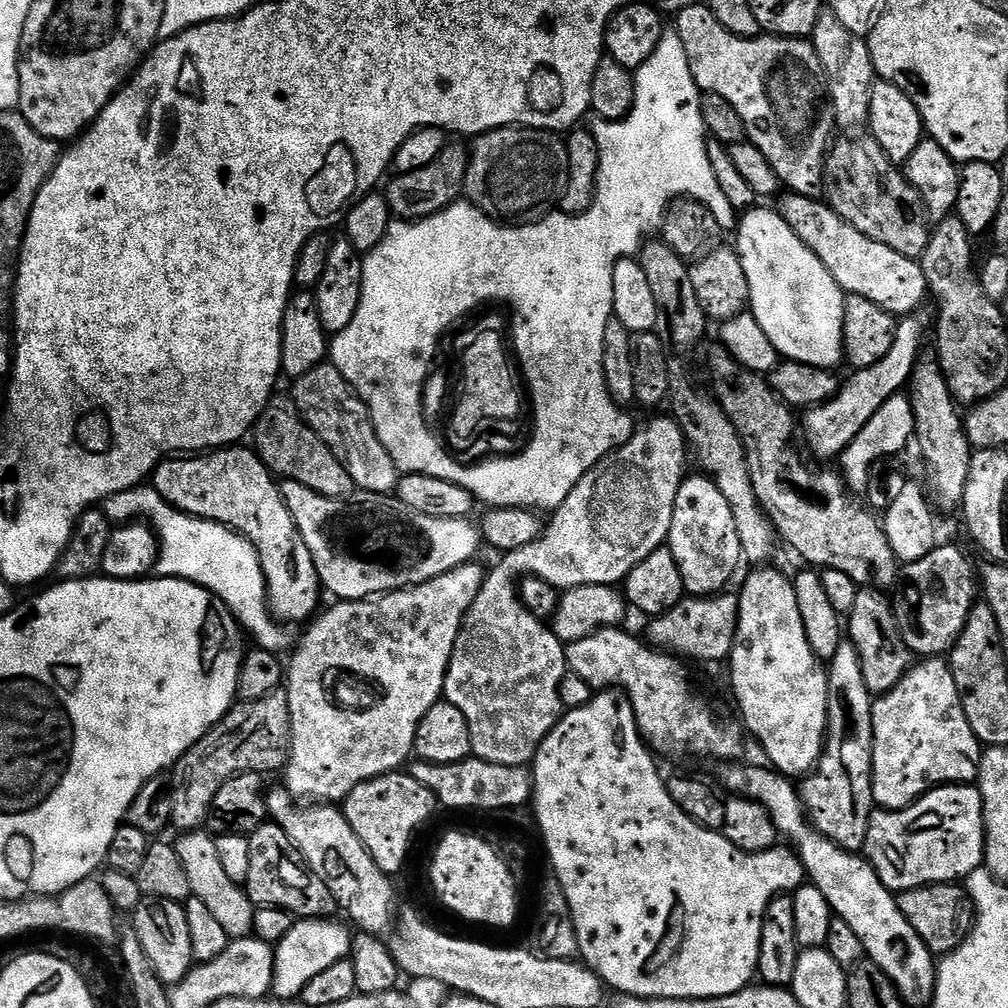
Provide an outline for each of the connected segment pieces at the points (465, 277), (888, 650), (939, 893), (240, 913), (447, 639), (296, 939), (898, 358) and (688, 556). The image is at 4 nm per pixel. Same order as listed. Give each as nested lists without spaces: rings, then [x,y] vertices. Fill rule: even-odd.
[[[674,30],[665,31],[662,42],[650,54],[650,58],[641,68],[635,69],[636,78],[636,106],[626,120],[603,120],[592,118],[587,121],[587,131],[596,137],[598,150],[600,151],[600,173],[596,179],[596,197],[588,212],[581,216],[556,216],[545,215],[535,222],[525,222],[519,226],[505,226],[503,223],[491,220],[491,218],[477,208],[471,202],[457,202],[444,208],[438,214],[428,216],[425,220],[402,220],[393,219],[392,225],[386,230],[386,238],[378,242],[373,252],[363,257],[364,281],[362,282],[362,302],[358,302],[358,314],[346,330],[335,333],[330,340],[330,362],[346,378],[346,382],[356,391],[357,396],[368,405],[368,412],[374,422],[374,430],[386,446],[390,458],[394,458],[396,467],[401,473],[407,474],[417,472],[423,476],[442,478],[446,482],[454,482],[476,497],[481,505],[493,508],[531,508],[533,510],[555,510],[578,486],[580,479],[588,473],[591,468],[621,448],[631,438],[634,431],[634,423],[627,416],[625,409],[613,400],[608,393],[606,378],[602,368],[602,354],[606,342],[606,326],[614,318],[612,303],[614,302],[614,266],[620,260],[632,258],[640,252],[652,232],[661,227],[664,223],[664,215],[668,212],[669,204],[681,198],[696,200],[705,204],[714,214],[714,218],[725,229],[732,230],[738,224],[738,210],[730,206],[726,194],[722,194],[722,186],[718,186],[718,178],[714,178],[714,170],[710,166],[708,157],[708,140],[706,129],[702,118],[702,106],[700,105],[701,90],[694,82],[694,74],[690,74],[690,62],[686,58],[686,46],[682,46],[682,38]],[[491,300],[497,300],[500,304],[509,304],[512,307],[512,320],[510,316],[510,340],[514,345],[515,355],[518,357],[522,367],[519,369],[521,379],[526,381],[527,391],[530,393],[530,407],[532,411],[540,413],[540,428],[536,428],[536,444],[528,448],[528,456],[520,456],[520,460],[504,460],[504,464],[488,464],[486,470],[473,470],[469,472],[466,466],[456,468],[452,459],[444,456],[436,444],[432,444],[432,436],[424,432],[424,424],[420,424],[420,376],[424,376],[424,364],[428,364],[428,356],[432,356],[432,344],[442,344],[443,332],[451,324],[460,320],[460,312],[472,312],[479,304],[488,304]]]
[[[875,586],[861,587],[858,599],[854,602],[854,610],[846,617],[846,636],[858,650],[858,662],[862,666],[862,678],[866,682],[866,690],[873,697],[884,696],[908,672],[914,663],[909,648],[902,642],[902,634],[898,630],[896,613],[892,610],[892,600],[881,589]]]
[[[959,883],[928,884],[925,888],[906,890],[896,896],[896,904],[902,910],[906,922],[914,926],[914,934],[932,951],[933,957],[943,958],[953,952],[969,934],[976,919],[976,909],[968,897],[967,887]]]
[[[197,830],[177,835],[174,843],[178,850],[178,858],[186,870],[192,895],[209,908],[216,921],[226,929],[228,937],[232,940],[243,940],[245,936],[253,935],[256,908],[247,894],[245,885],[234,882],[227,876],[226,870],[222,870],[216,837],[207,830]]]
[[[479,563],[463,564],[430,582],[413,584],[410,588],[399,588],[397,592],[386,592],[379,598],[366,600],[345,600],[333,603],[333,608],[323,616],[317,615],[307,625],[308,633],[299,637],[294,651],[291,653],[292,665],[286,668],[286,691],[288,693],[288,705],[290,706],[290,750],[288,762],[282,769],[283,787],[288,789],[290,795],[295,796],[300,802],[342,802],[364,780],[373,780],[379,776],[385,776],[388,772],[403,769],[409,763],[408,755],[413,755],[416,746],[416,731],[426,718],[426,710],[437,704],[444,694],[444,683],[450,666],[450,658],[454,654],[454,646],[458,642],[460,627],[464,624],[466,614],[478,598],[478,590],[482,590],[482,582],[486,575],[485,569],[479,568]]]
[[[300,918],[293,923],[291,930],[282,938],[280,944],[275,945],[274,951],[274,978],[272,979],[271,995],[278,1000],[295,1000],[299,997],[300,991],[306,986],[306,982],[311,982],[317,974],[322,974],[322,970],[334,966],[334,962],[349,959],[352,951],[353,933],[348,932],[349,925],[335,924],[337,921],[332,918]]]
[[[909,314],[897,323],[894,343],[890,346],[890,354],[882,358],[882,362],[874,362],[874,366],[855,369],[852,377],[841,383],[840,391],[824,404],[816,408],[809,408],[802,416],[802,432],[812,436],[812,440],[822,447],[832,447],[836,454],[843,454],[854,442],[854,438],[882,410],[882,406],[890,397],[897,395],[900,388],[909,383],[912,379],[912,372],[916,368],[916,361],[922,355],[920,347],[924,344],[924,335],[930,332],[930,328],[924,325],[924,320],[920,314]]]
[[[689,475],[680,484],[678,498],[674,498],[674,518],[670,522],[670,534],[666,547],[674,554],[674,562],[678,562],[678,570],[682,573],[684,591],[688,596],[714,596],[725,591],[724,588],[736,576],[742,565],[740,543],[738,542],[738,526],[734,526],[734,514],[730,511],[730,502],[726,502],[722,490],[707,475]]]

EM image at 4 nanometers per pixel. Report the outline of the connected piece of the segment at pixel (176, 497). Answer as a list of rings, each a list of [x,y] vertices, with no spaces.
[[[229,446],[207,454],[192,454],[187,458],[165,458],[152,473],[150,484],[178,511],[203,520],[213,520],[216,524],[225,524],[232,531],[239,532],[245,540],[249,540],[256,548],[264,571],[264,585],[268,588],[268,606],[272,615],[281,622],[300,626],[300,623],[303,625],[311,621],[318,612],[316,607],[320,604],[320,596],[322,597],[318,570],[314,566],[314,558],[310,558],[310,550],[306,550],[306,542],[302,542],[302,534],[294,518],[290,518],[290,510],[286,510],[286,502],[277,481],[255,451],[251,447],[244,447]]]

